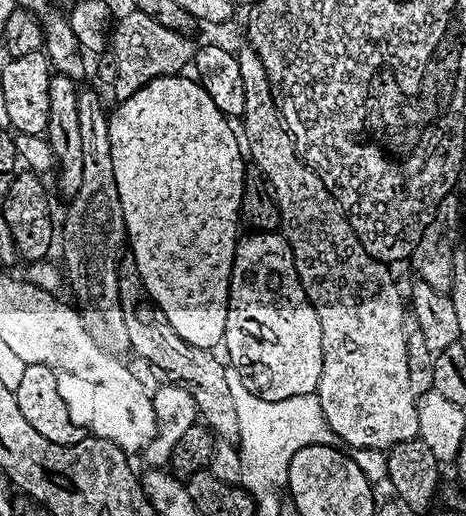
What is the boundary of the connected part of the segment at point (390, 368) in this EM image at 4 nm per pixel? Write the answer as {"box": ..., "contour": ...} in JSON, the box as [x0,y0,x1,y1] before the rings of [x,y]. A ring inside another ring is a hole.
{"box":[236,47,420,451],"contour":[[[250,47],[239,50],[236,58],[238,68],[242,70],[242,91],[246,95],[242,141],[251,164],[262,171],[269,187],[272,188],[272,194],[276,197],[280,212],[279,232],[288,240],[288,246],[294,255],[298,279],[314,311],[318,311],[318,323],[322,323],[322,335],[327,341],[327,364],[332,366],[339,363],[340,345],[357,345],[358,348],[364,349],[364,373],[325,371],[322,379],[318,379],[315,395],[320,400],[325,421],[335,436],[340,441],[344,440],[343,444],[350,445],[348,447],[353,450],[374,448],[387,451],[403,441],[417,440],[420,432],[416,410],[418,401],[410,391],[406,324],[404,325],[406,301],[403,296],[400,298],[400,289],[388,270],[391,268],[385,262],[374,259],[366,251],[366,247],[362,247],[358,235],[350,227],[348,216],[340,209],[340,204],[336,202],[326,183],[322,183],[320,176],[300,158],[296,140],[292,138],[292,132],[288,130],[288,125],[276,106],[266,67],[262,67],[262,59],[258,59],[258,55]]]}

